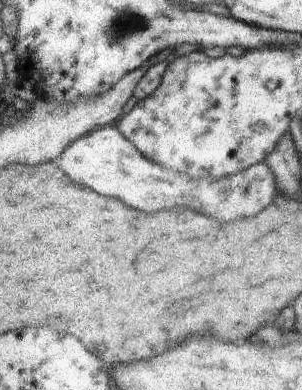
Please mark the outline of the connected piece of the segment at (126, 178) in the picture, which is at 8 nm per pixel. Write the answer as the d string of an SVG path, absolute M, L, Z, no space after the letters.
M108 124L92 130L88 134L75 139L67 147L68 149L60 157L60 169L64 173L68 173L72 177L72 181L84 183L100 195L118 197L122 203L126 203L134 209L146 211L146 213L180 207L180 209L192 209L196 213L202 213L202 215L208 215L208 217L214 217L214 219L220 219L220 221L232 221L232 219L238 219L238 217L254 217L264 207L268 207L278 195L276 185L274 185L274 181L276 181L275 173L266 162L251 165L248 169L234 175L219 178L193 178L187 173L180 173L158 165L155 161L149 161L131 141L128 141L127 137L124 137L116 124Z

